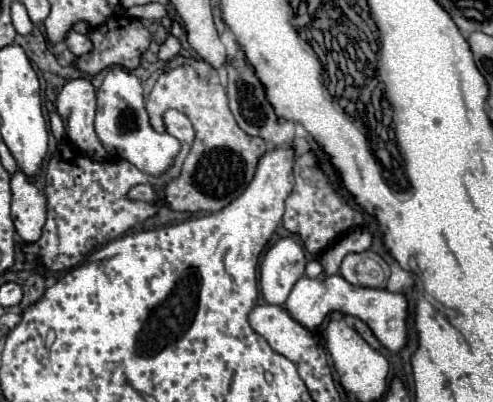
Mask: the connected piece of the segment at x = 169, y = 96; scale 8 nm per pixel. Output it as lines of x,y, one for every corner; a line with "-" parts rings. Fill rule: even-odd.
189,64
163,72
149,98
149,116
161,116
167,108
187,114
195,128
195,144
183,162
181,174
165,184
165,204
175,212
219,212
231,204
253,180
259,158
265,154
267,144
261,138
251,138
241,132
227,106
227,94
219,84
215,72
199,76

